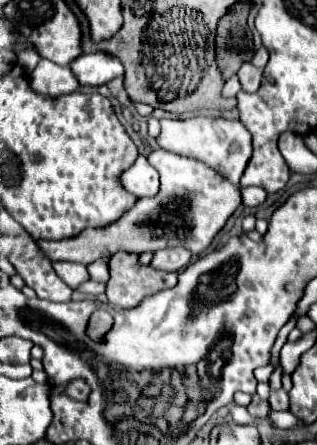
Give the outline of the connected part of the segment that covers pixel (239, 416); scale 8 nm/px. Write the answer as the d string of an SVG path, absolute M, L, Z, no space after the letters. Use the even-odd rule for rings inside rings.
M232 404L232 406L230 406L230 414L232 414L234 422L238 422L238 424L256 424L256 422L258 422L258 420L252 420L252 416L248 414L248 410L246 410L246 408L236 406L236 404Z

